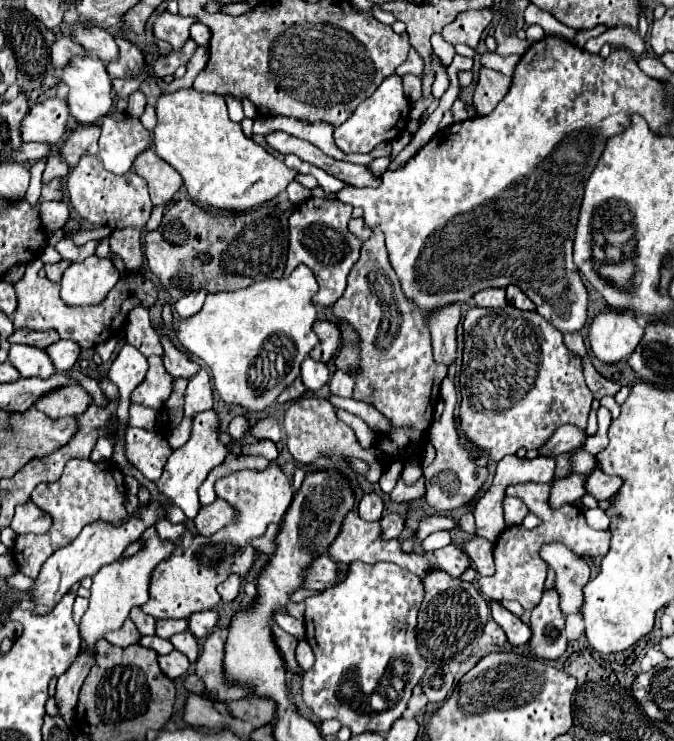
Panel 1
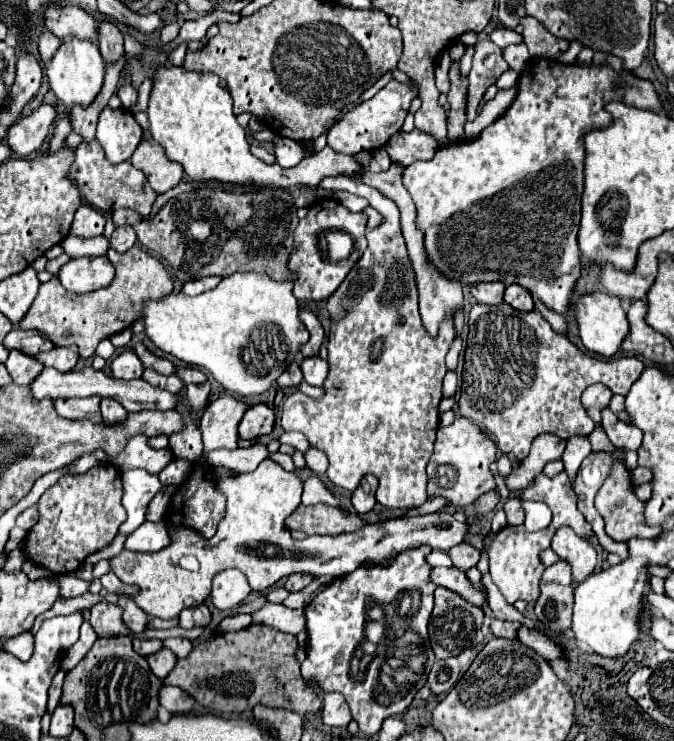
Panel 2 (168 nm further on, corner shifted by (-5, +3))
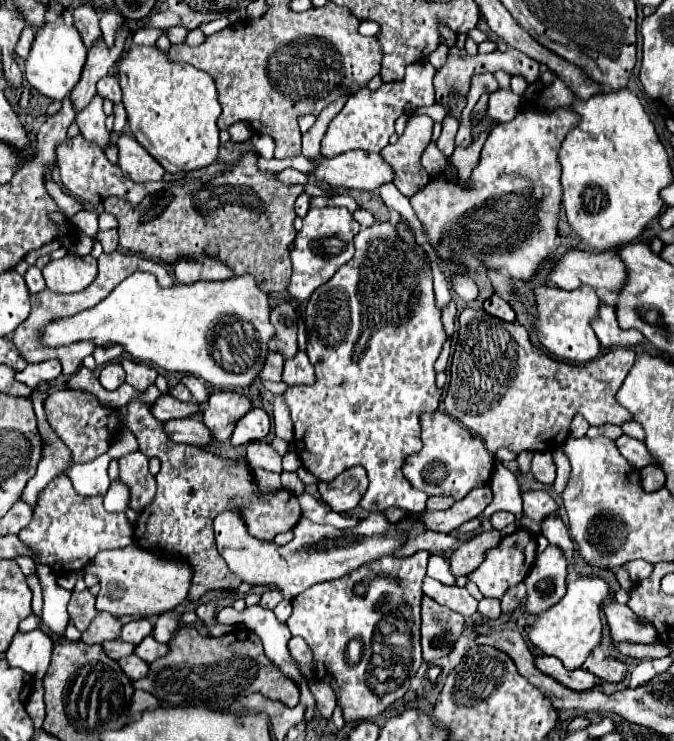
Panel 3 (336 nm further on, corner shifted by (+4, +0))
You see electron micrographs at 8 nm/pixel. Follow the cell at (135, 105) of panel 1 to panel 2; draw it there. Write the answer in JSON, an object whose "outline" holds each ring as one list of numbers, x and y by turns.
{"outline":[[131,83,121,85,119,91,117,91,117,95,119,95,121,105,123,105,125,109,129,109,129,107,133,107,133,105,137,103,137,89,135,89]]}

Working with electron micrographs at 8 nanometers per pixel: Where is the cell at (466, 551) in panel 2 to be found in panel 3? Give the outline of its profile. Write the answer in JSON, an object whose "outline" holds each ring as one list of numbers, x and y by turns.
{"outline":[[486,530,480,534,476,534,474,538,470,538,468,542,462,542,450,556,450,570,452,574,458,576,468,576,470,572,474,572,474,568,482,562,484,552,492,546,496,546,502,538,500,530]]}

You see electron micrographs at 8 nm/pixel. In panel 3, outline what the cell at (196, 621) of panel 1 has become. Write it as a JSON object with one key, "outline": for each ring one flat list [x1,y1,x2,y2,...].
{"outline":[[176,610,164,612,156,618,152,634,158,642,168,642,174,636,174,632,180,628,180,624,182,624,182,614,180,612,176,612]]}

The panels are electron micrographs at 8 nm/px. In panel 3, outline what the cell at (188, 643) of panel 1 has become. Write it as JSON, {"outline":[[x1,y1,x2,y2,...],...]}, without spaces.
{"outline":[[146,636,134,650,134,654,146,662,158,660,160,656,164,656,164,652,168,652,168,644,160,644,158,640,152,640,152,636]]}

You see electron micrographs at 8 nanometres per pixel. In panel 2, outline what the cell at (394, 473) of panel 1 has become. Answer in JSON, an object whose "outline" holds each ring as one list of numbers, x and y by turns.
{"outline":[[367,473,361,479,359,487,353,491,353,497,351,497,351,503,353,503,357,513,367,513,367,511,373,509,373,505,375,505,375,491,377,491,377,477]]}

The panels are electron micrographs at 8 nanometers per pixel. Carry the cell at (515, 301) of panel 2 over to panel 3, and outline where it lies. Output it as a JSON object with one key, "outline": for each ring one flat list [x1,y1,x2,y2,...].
{"outline":[[498,294,490,296,490,298,484,302,484,310,486,310,488,314,500,318,500,320,506,320,506,322,514,322,514,320,516,320,516,314,514,314,514,310,510,308,510,304,508,304,504,298,500,298]]}

